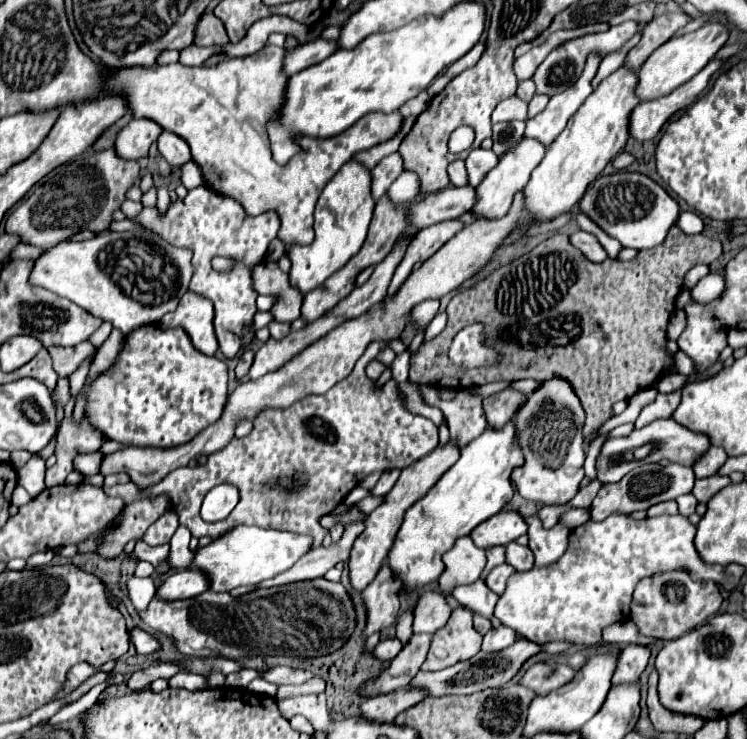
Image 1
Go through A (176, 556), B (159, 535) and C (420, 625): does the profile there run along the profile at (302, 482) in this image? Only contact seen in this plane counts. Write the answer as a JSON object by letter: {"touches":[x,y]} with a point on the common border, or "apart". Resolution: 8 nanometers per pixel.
{"A":{"touches":[187,528]},"B":{"touches":[176,515]},"C":"apart"}

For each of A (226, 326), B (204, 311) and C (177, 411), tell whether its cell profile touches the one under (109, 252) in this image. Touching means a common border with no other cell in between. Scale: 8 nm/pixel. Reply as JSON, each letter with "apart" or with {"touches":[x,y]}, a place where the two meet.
{"A":{"touches":[176,247]},"B":{"touches":[175,308]},"C":{"touches":[141,326]}}

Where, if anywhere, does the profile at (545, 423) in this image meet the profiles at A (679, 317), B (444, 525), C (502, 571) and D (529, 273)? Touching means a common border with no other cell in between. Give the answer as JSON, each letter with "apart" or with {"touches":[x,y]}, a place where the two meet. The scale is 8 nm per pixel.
{"A":"apart","B":{"touches":[520,450]},"C":"apart","D":{"touches":[575,393]}}

